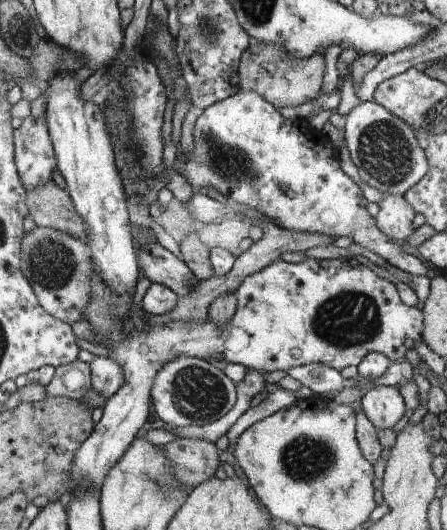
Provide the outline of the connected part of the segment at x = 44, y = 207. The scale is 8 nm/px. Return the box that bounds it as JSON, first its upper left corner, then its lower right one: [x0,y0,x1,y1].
[28,179,87,241]

